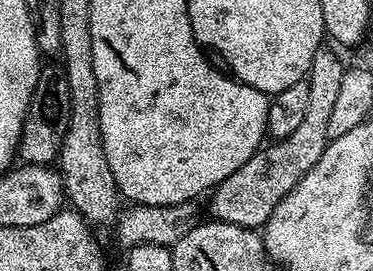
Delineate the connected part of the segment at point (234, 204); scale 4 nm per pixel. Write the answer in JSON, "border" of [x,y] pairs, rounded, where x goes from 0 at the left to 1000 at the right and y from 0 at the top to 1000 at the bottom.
{"border":[[[861,173],[850,188],[850,203],[839,203],[834,262],[818,288],[828,321],[828,399],[815,446],[796,465],[796,483],[786,483],[786,498],[735,517],[727,528],[732,535],[724,535],[724,528],[708,531],[673,576],[668,601],[635,616],[635,631],[625,631],[625,646],[614,646],[614,661],[603,661],[592,679],[576,686],[563,716],[563,727],[568,723],[563,797],[574,812],[601,815],[635,838],[692,849],[716,827],[716,812],[732,793],[737,768],[796,690],[802,664],[861,587],[882,517],[882,439],[893,428],[893,395],[903,380],[903,351],[914,339],[914,292],[925,266],[925,236],[920,240],[917,218],[895,196],[901,185],[877,177]]]}

